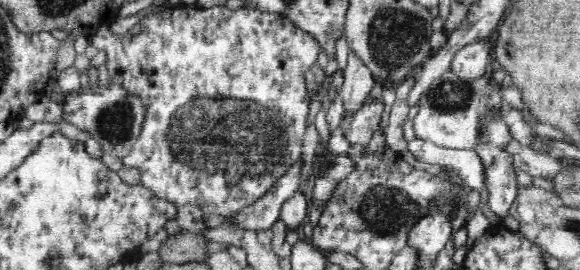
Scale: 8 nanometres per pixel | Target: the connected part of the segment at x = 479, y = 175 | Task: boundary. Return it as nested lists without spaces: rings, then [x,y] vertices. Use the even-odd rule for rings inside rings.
[[[417,137],[407,147],[415,159],[450,169],[471,188],[485,186],[485,164],[477,150],[448,148]]]

